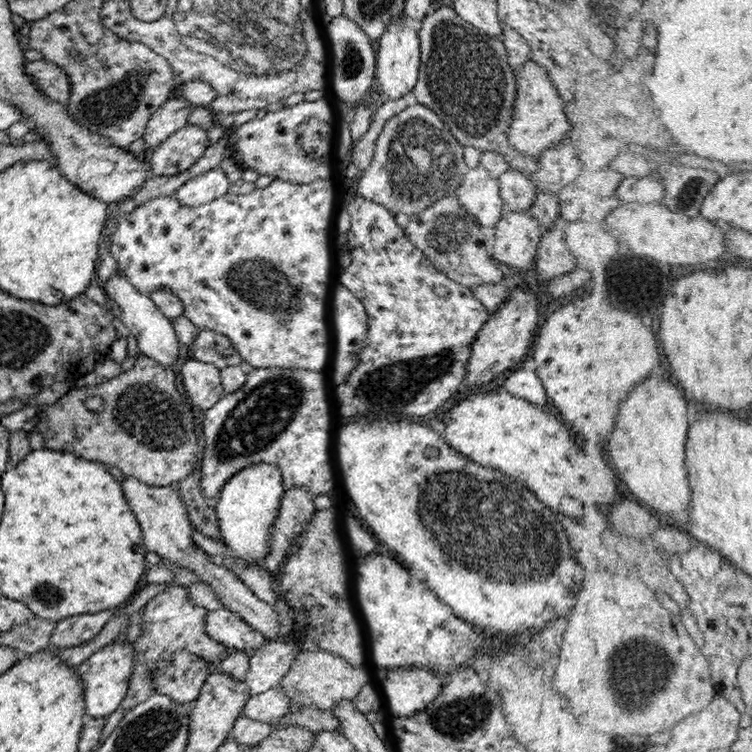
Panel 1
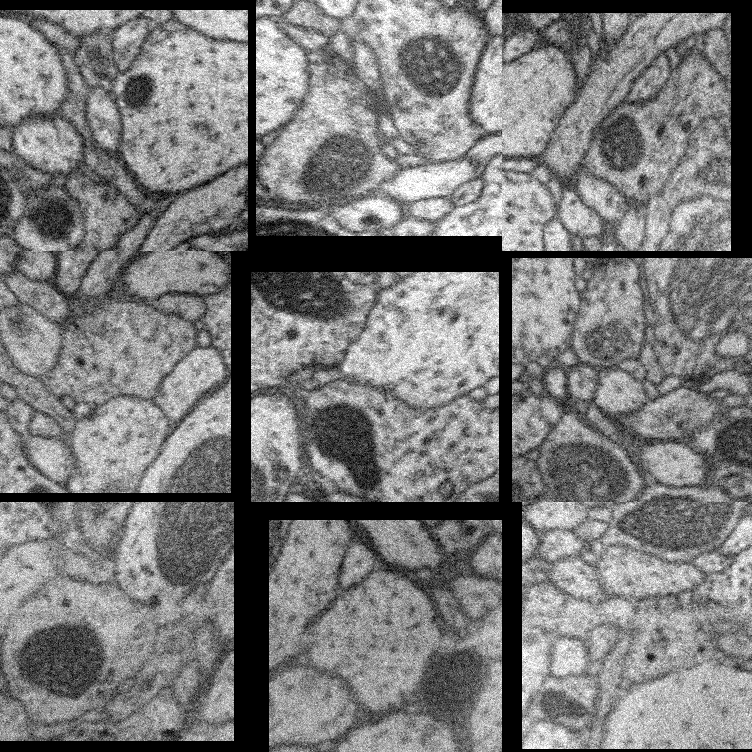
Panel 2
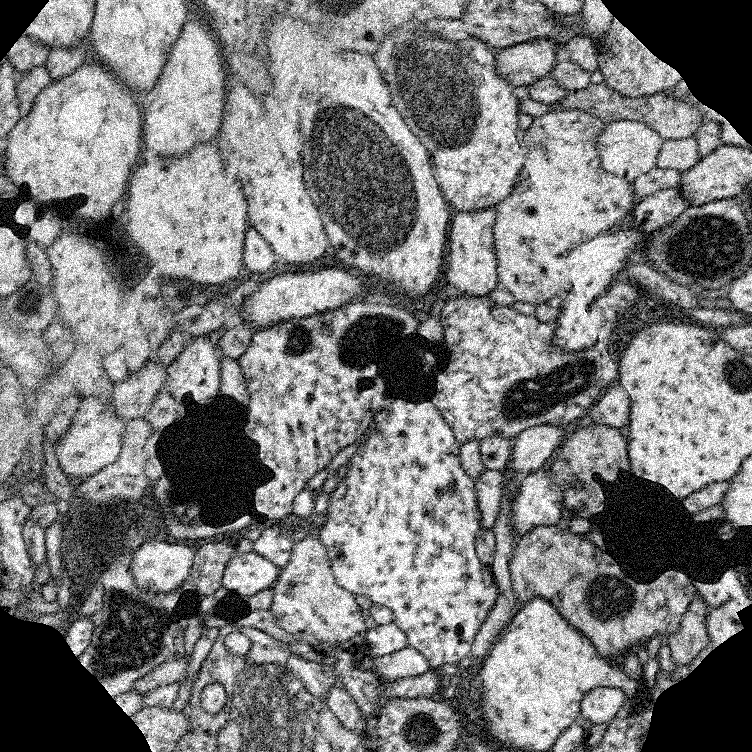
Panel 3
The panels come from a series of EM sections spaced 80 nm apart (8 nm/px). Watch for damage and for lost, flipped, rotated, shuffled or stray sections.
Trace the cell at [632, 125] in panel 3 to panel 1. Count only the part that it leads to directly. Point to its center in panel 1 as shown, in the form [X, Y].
[319, 679]

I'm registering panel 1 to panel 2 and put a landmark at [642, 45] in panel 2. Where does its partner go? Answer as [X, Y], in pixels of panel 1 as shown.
[18, 88]

